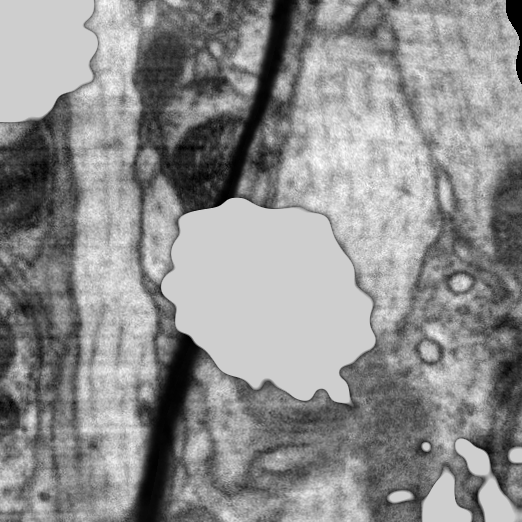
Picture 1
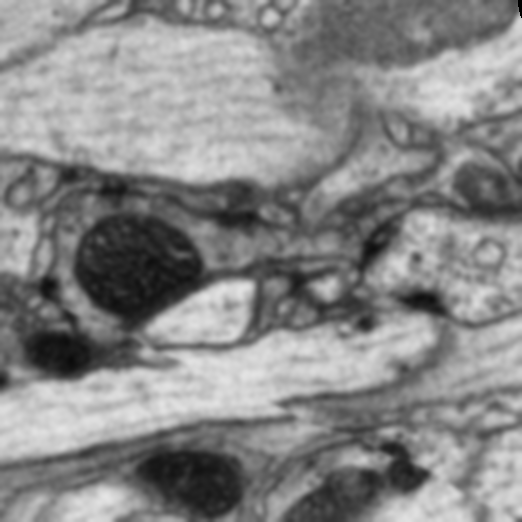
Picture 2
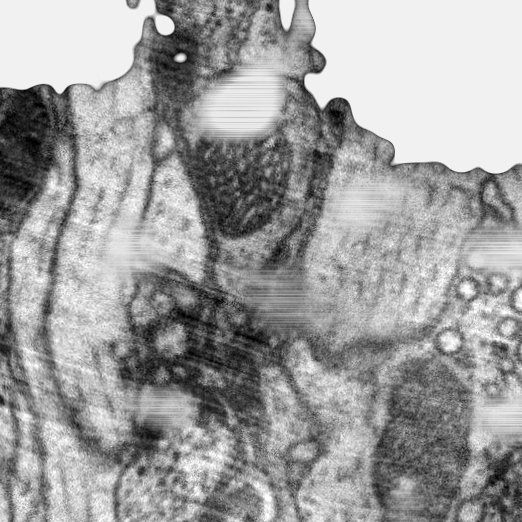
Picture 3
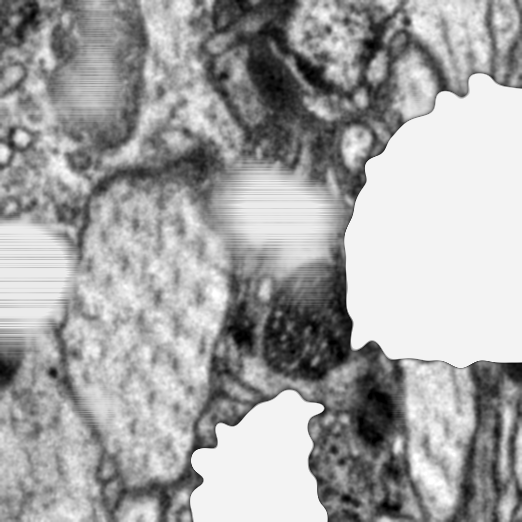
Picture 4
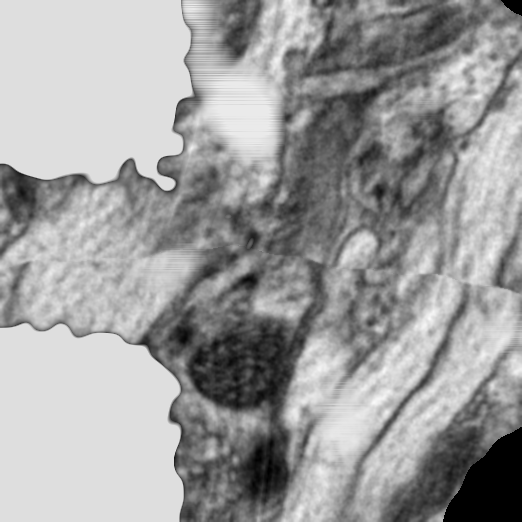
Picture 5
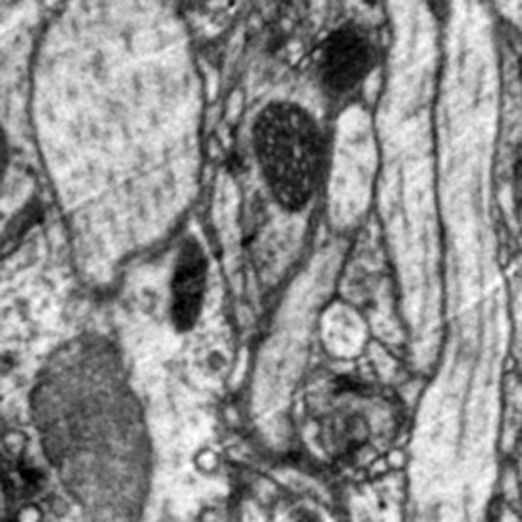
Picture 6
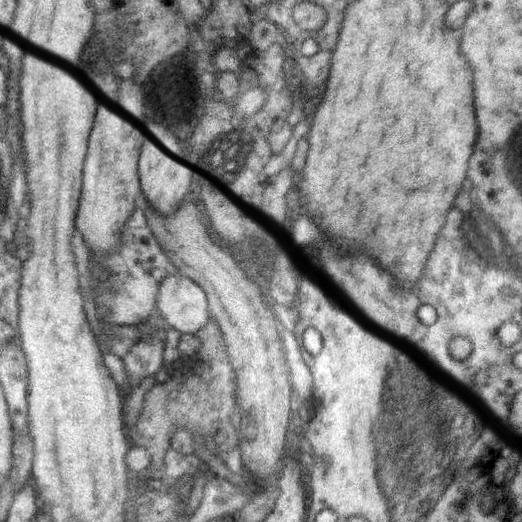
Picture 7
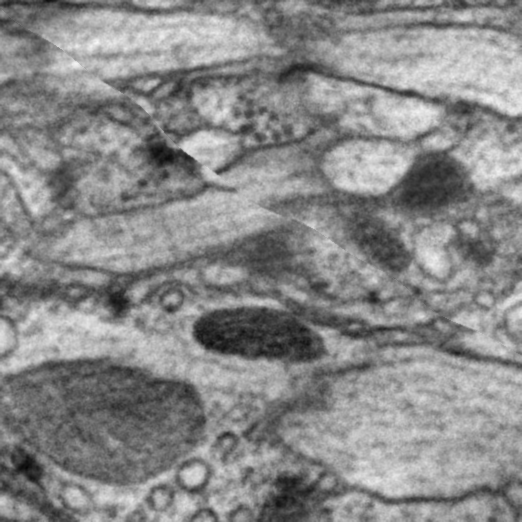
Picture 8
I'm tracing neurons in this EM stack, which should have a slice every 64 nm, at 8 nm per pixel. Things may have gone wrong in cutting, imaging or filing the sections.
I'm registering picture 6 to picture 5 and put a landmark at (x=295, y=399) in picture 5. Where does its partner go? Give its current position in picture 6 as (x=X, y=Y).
(x=345, y=145)

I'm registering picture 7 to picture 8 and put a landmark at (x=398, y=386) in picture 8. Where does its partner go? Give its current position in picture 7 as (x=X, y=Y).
(x=351, y=153)

